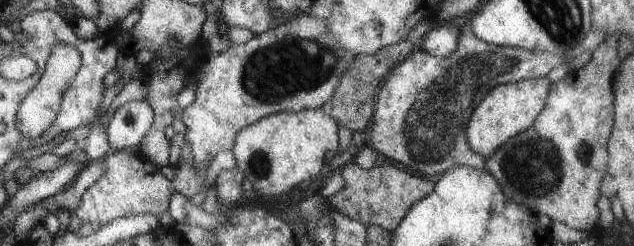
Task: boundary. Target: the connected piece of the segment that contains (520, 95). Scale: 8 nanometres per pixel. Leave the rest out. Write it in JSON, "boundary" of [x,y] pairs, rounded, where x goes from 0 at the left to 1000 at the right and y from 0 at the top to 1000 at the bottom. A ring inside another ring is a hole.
{"boundary":[[[861,313],[834,317],[784,346],[774,370],[768,370],[768,386],[752,419],[737,488],[733,520],[737,598],[746,622],[767,642],[781,606],[800,581],[806,557],[828,533],[844,492],[850,455],[856,451],[866,350],[868,337]]]}

